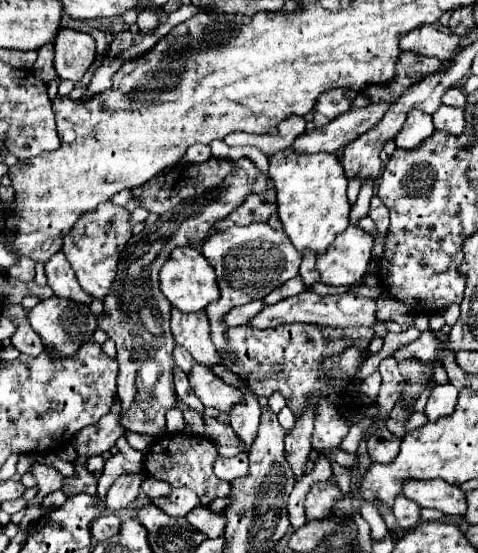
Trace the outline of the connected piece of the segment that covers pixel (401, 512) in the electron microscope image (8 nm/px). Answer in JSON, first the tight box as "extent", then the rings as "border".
{"extent":[394,495,420,529],"border":[[[398,495],[394,499],[394,515],[396,515],[396,523],[402,529],[412,529],[420,521],[420,507],[414,501],[406,499],[404,495]]]}

